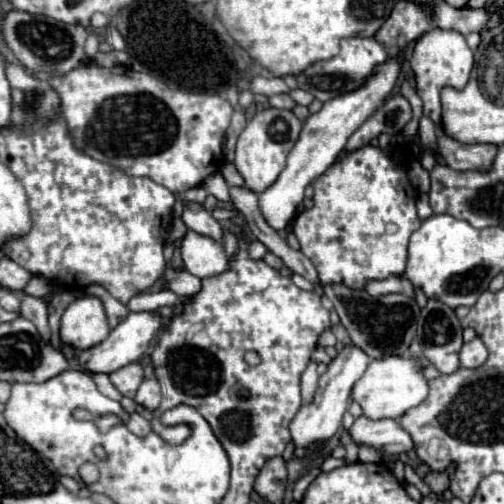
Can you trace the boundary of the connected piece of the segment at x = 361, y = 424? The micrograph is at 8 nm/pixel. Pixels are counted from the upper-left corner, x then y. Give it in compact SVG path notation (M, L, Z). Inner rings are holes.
M361 415L359 419L355 419L349 433L355 443L375 447L383 455L401 455L413 449L411 435L397 423L397 419L373 421Z

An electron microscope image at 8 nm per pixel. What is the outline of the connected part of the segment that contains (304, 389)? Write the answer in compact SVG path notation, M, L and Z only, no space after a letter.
M311 361L309 365L307 365L307 369L303 371L303 375L301 375L301 395L303 395L303 401L305 403L309 403L311 399L313 399L313 393L315 393L315 389L317 389L317 381L319 381L319 375L317 375L317 365Z

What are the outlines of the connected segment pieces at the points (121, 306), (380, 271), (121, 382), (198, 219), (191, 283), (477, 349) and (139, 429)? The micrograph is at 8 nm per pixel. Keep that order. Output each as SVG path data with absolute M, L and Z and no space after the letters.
M91 285L91 287L87 287L87 293L91 293L91 295L99 295L99 297L103 299L103 305L105 305L107 319L109 319L109 325L111 325L111 327L119 325L119 321L129 313L129 309L127 309L125 303L117 301L115 297L111 297L111 295L109 295L103 287L99 287L99 285Z
M365 145L345 157L339 157L319 179L313 183L313 209L305 209L293 223L293 233L301 243L303 255L307 255L317 273L321 285L347 285L351 289L365 289L369 281L381 281L389 275L403 275L407 265L407 243L421 219L417 215L417 193L409 183L403 157L397 153L385 153L381 147Z
M129 363L129 365L113 371L109 377L111 377L113 385L115 385L125 397L131 397L131 399L133 399L135 393L137 393L139 383L143 381L143 367L141 367L139 363Z
M187 203L185 205L185 211L183 211L183 223L187 225L187 229L199 233L199 235L205 235L209 239L215 239L215 241L225 241L223 237L223 227L219 221L215 221L211 217L211 213L199 205L199 203Z
M171 267L165 269L165 275L163 275L169 283L169 289L175 291L179 297L185 297L185 295L197 295L201 291L201 279L187 271L173 271Z
M475 337L473 341L463 345L463 351L459 353L461 357L461 367L469 367L469 369L477 369L487 361L487 347L483 345L483 341L479 337Z
M131 413L131 419L129 419L127 427L131 431L135 431L135 435L147 435L147 431L151 431L151 423L139 413Z

